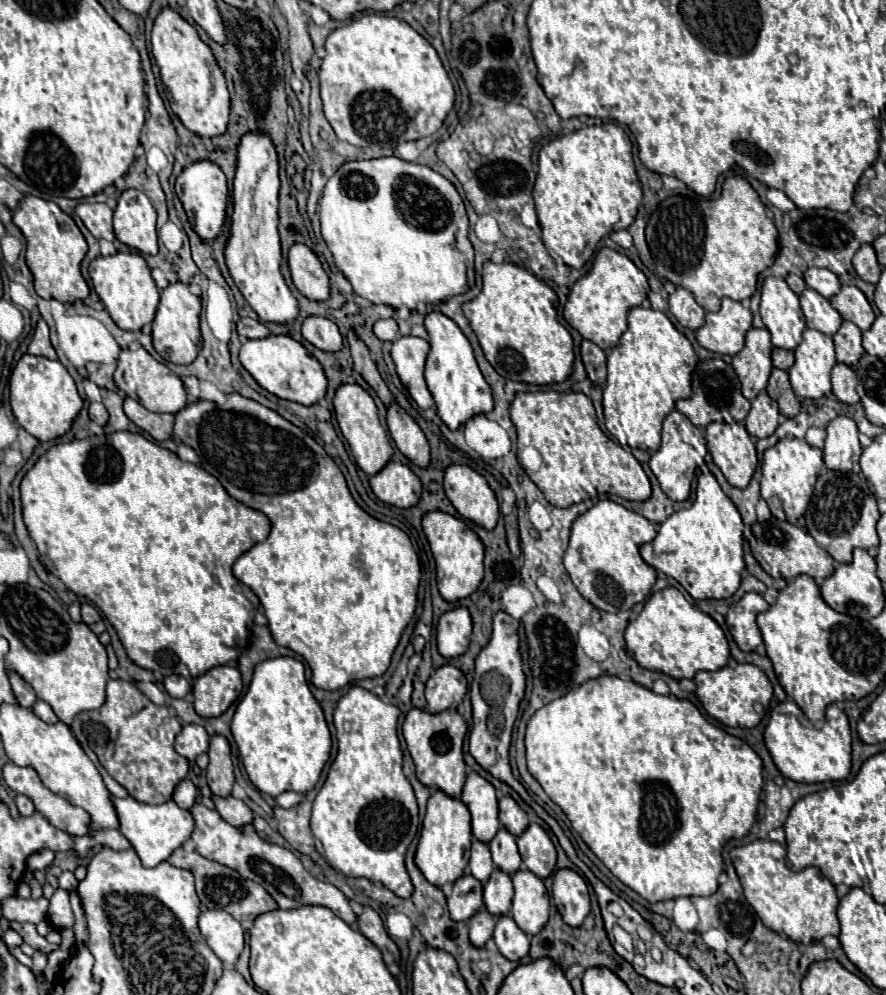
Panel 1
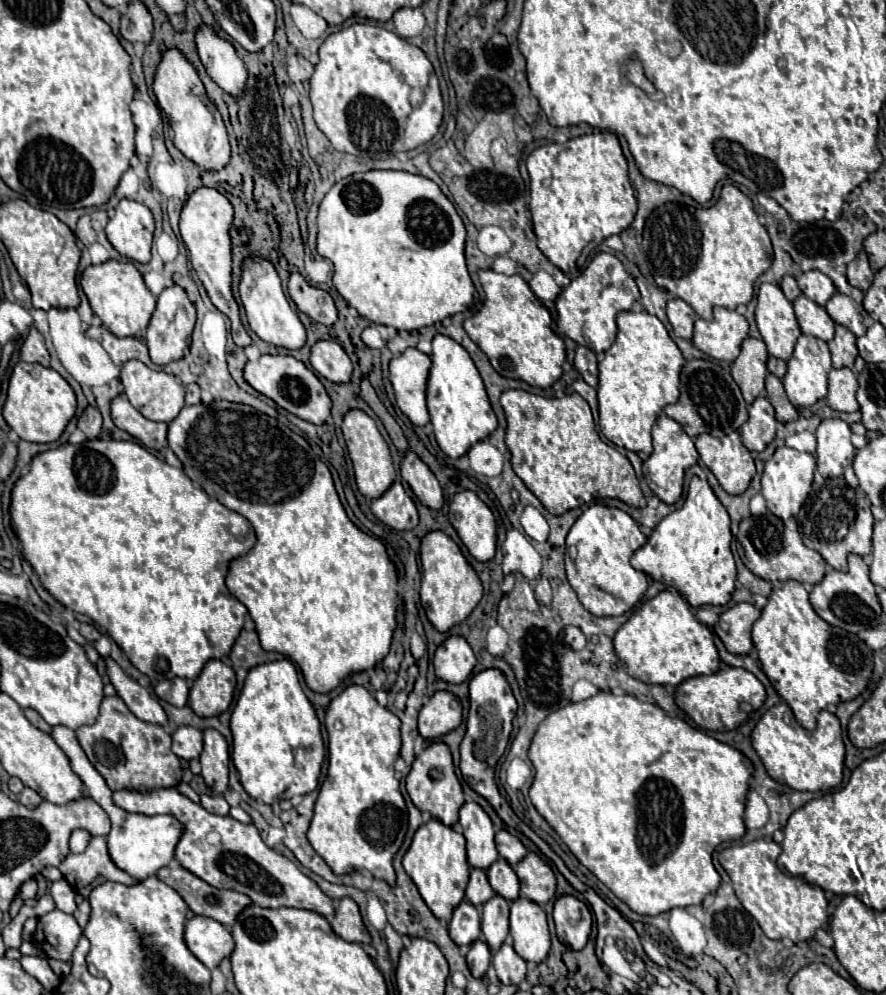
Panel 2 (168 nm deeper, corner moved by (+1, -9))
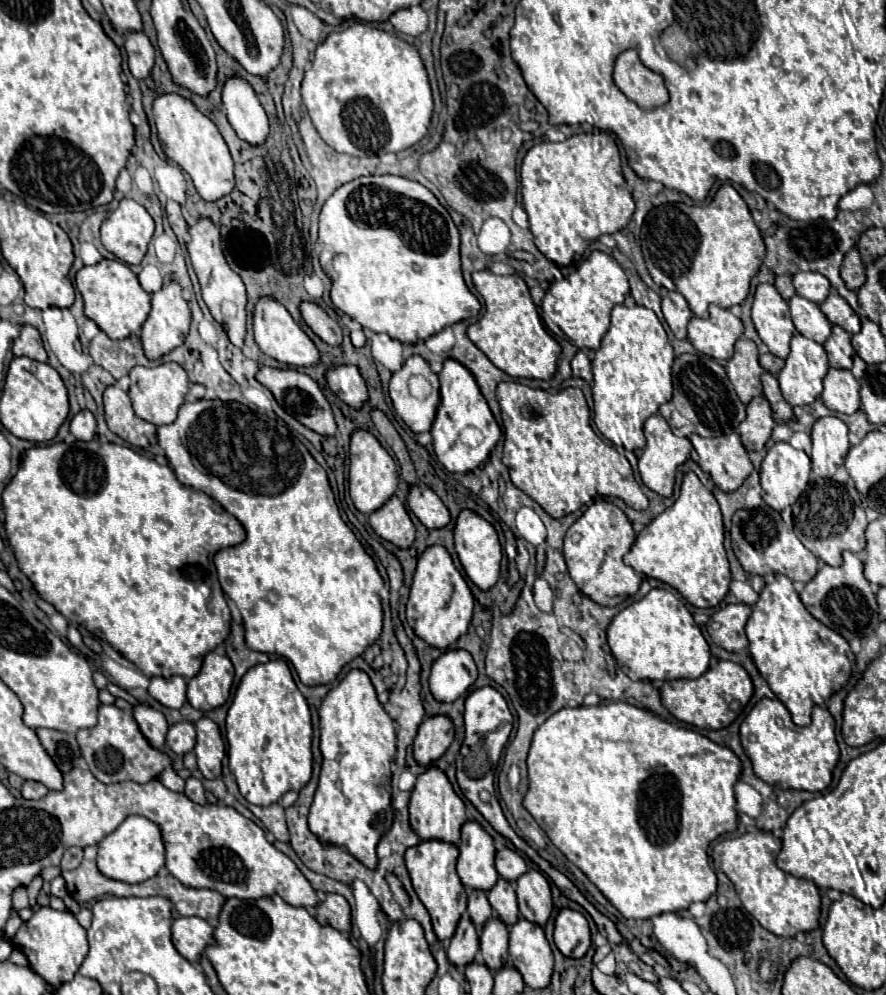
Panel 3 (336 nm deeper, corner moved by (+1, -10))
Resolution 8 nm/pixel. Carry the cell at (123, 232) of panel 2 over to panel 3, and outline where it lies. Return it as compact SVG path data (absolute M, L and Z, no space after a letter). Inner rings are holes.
M123 198L117 210L103 222L103 246L127 264L141 264L147 244L153 236L155 222L149 212L135 200Z

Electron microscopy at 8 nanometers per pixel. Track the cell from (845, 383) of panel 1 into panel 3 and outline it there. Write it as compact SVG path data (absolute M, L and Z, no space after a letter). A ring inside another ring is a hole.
M829 368L823 380L823 402L829 410L841 414L853 414L859 410L859 380L851 370Z

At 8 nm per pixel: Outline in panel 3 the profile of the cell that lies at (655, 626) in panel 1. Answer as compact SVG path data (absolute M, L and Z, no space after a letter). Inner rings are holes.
M653 588L645 598L619 612L607 628L607 640L617 666L631 680L665 682L677 678L699 678L709 670L711 652L701 628L695 624L681 598L667 588Z

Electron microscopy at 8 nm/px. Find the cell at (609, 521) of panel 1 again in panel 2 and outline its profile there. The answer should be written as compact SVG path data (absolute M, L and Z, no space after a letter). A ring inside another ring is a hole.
M597 503L579 515L567 535L565 569L571 587L589 613L599 617L623 615L641 601L649 585L649 577L633 569L629 559L639 547L645 545L645 541L647 537L639 531L635 519L621 509Z

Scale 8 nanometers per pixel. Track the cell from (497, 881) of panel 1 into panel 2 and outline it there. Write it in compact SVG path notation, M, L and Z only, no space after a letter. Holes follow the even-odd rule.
M495 895L481 907L481 931L491 951L497 951L509 935L509 903Z

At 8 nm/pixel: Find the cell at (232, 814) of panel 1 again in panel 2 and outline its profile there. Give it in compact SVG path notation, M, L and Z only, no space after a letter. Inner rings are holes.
M199 795L199 803L201 803L201 807L203 809L207 809L209 813L215 813L215 815L229 815L229 805L227 805L227 801L225 801L225 797L223 795L219 795L219 797L213 797L213 795Z

